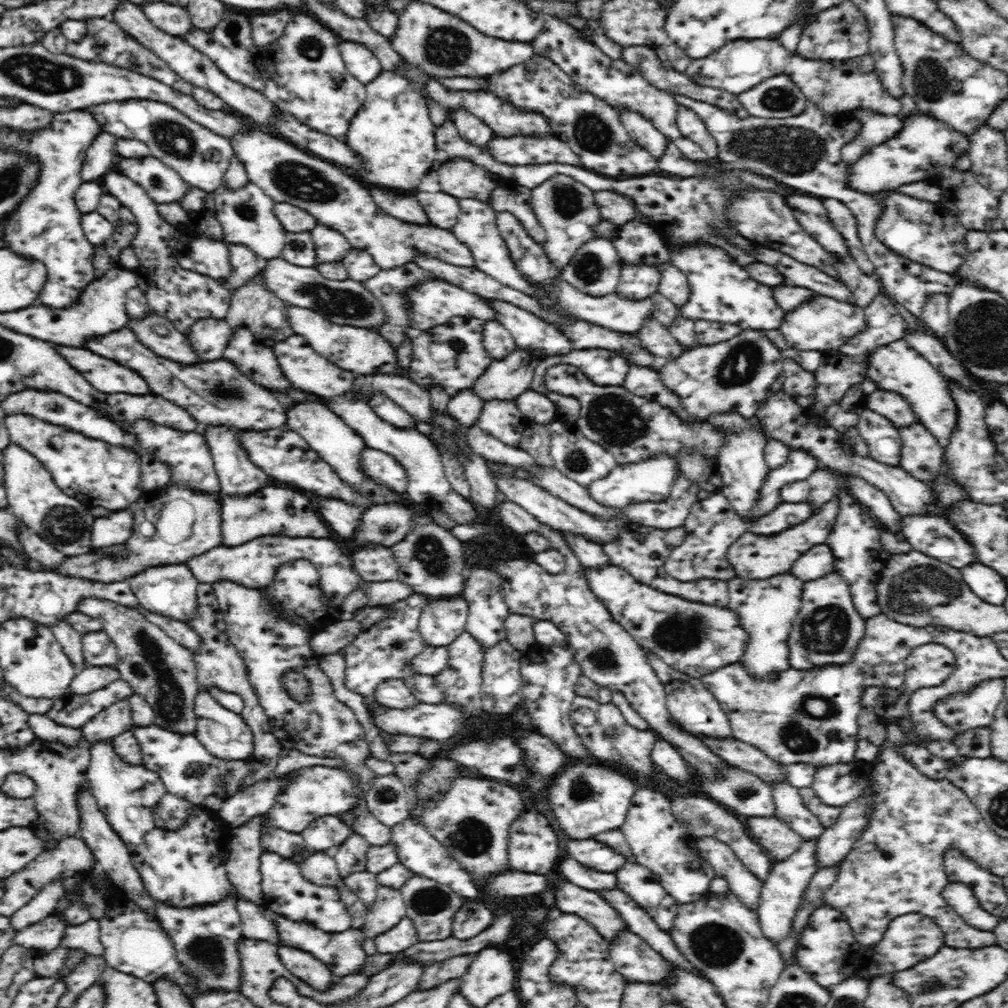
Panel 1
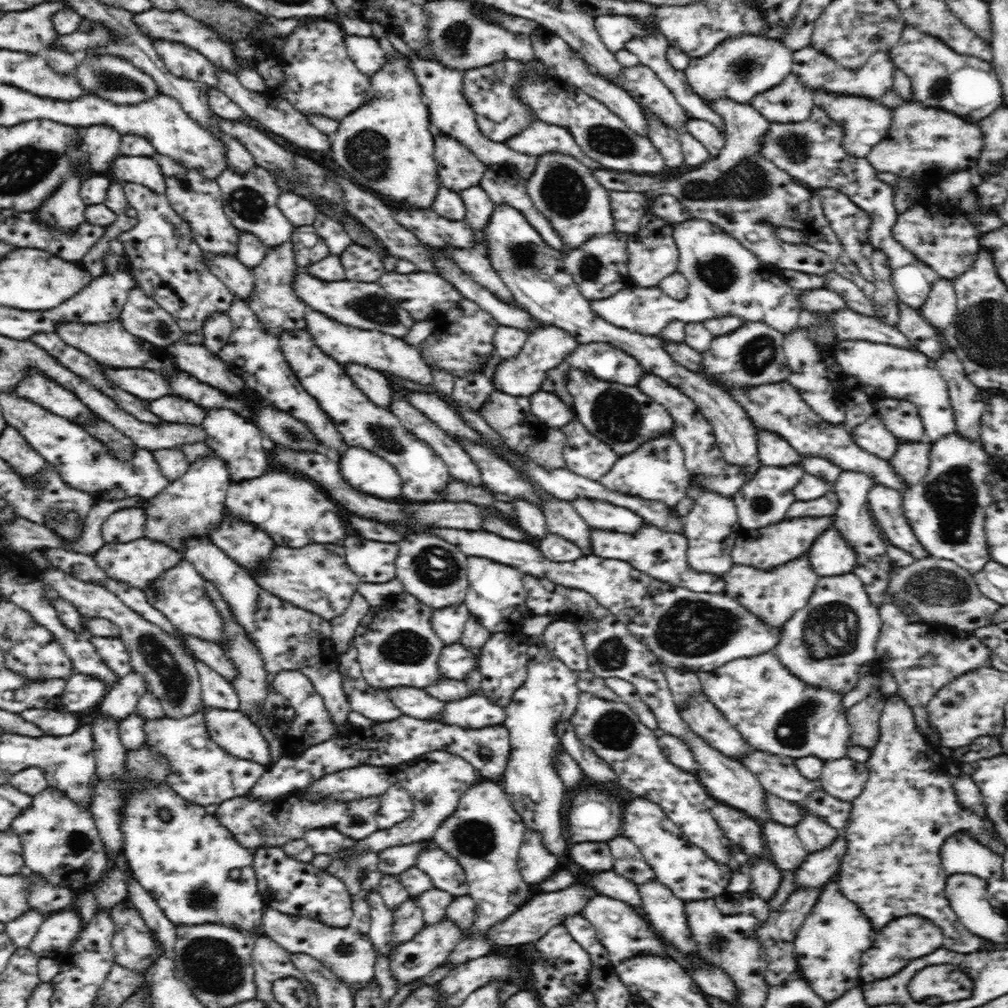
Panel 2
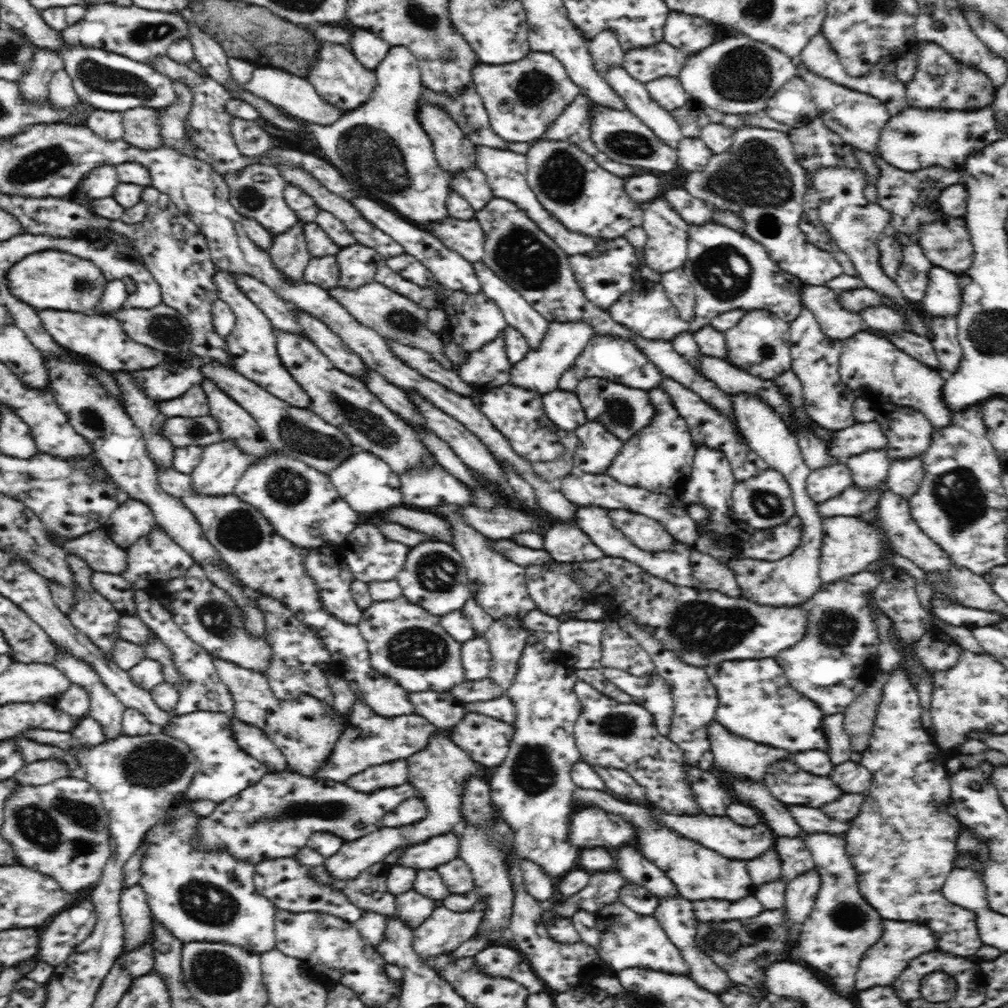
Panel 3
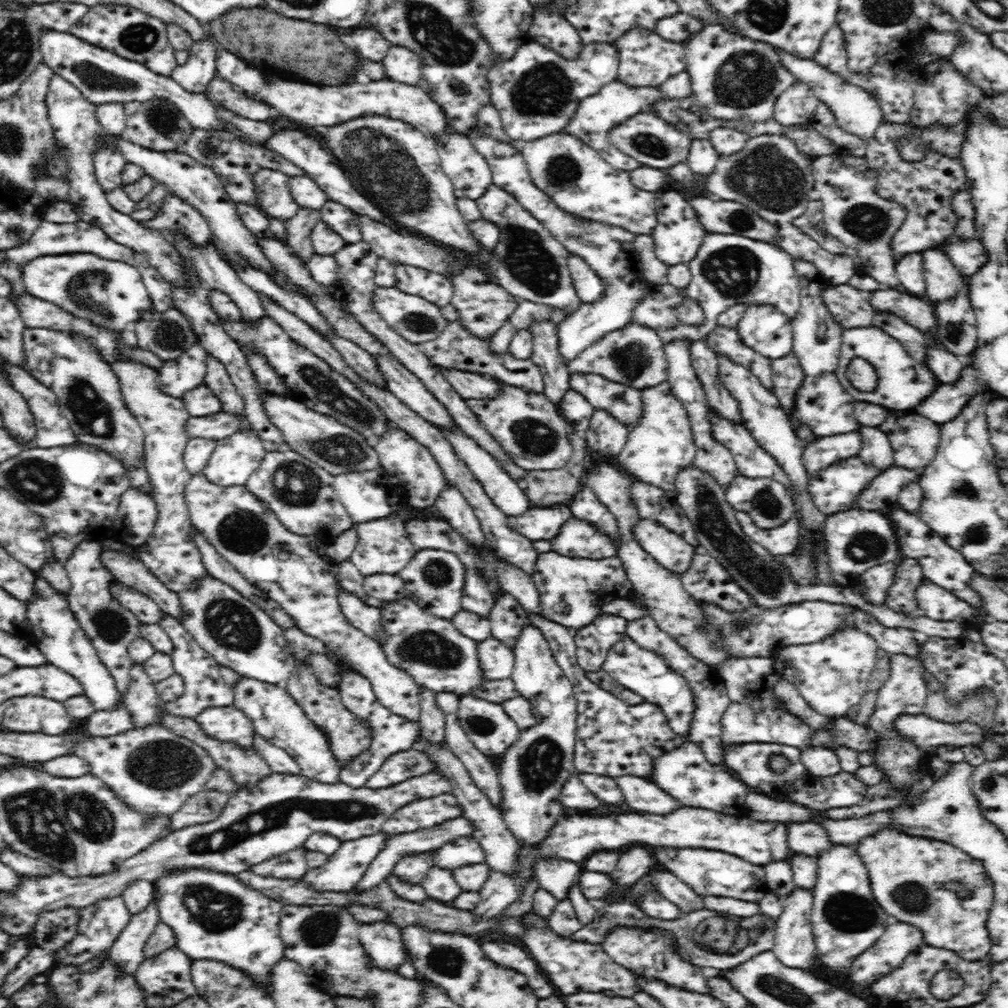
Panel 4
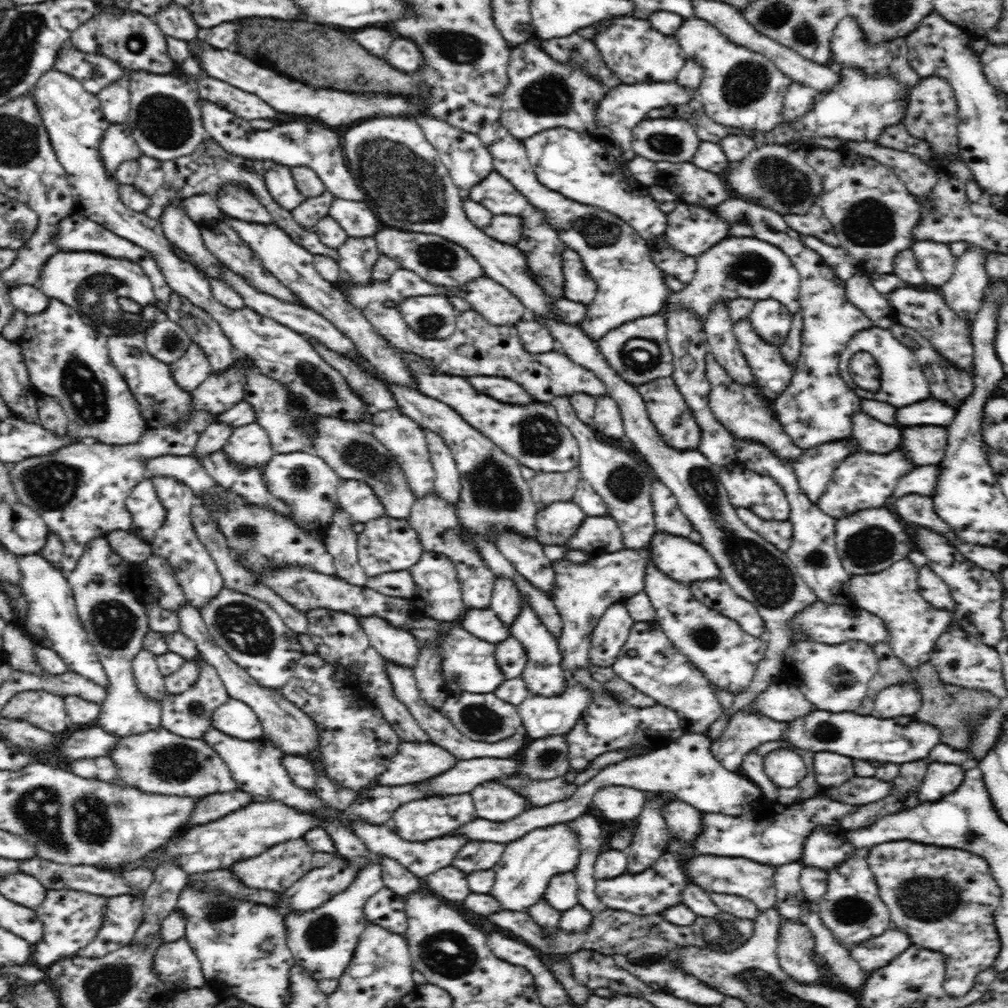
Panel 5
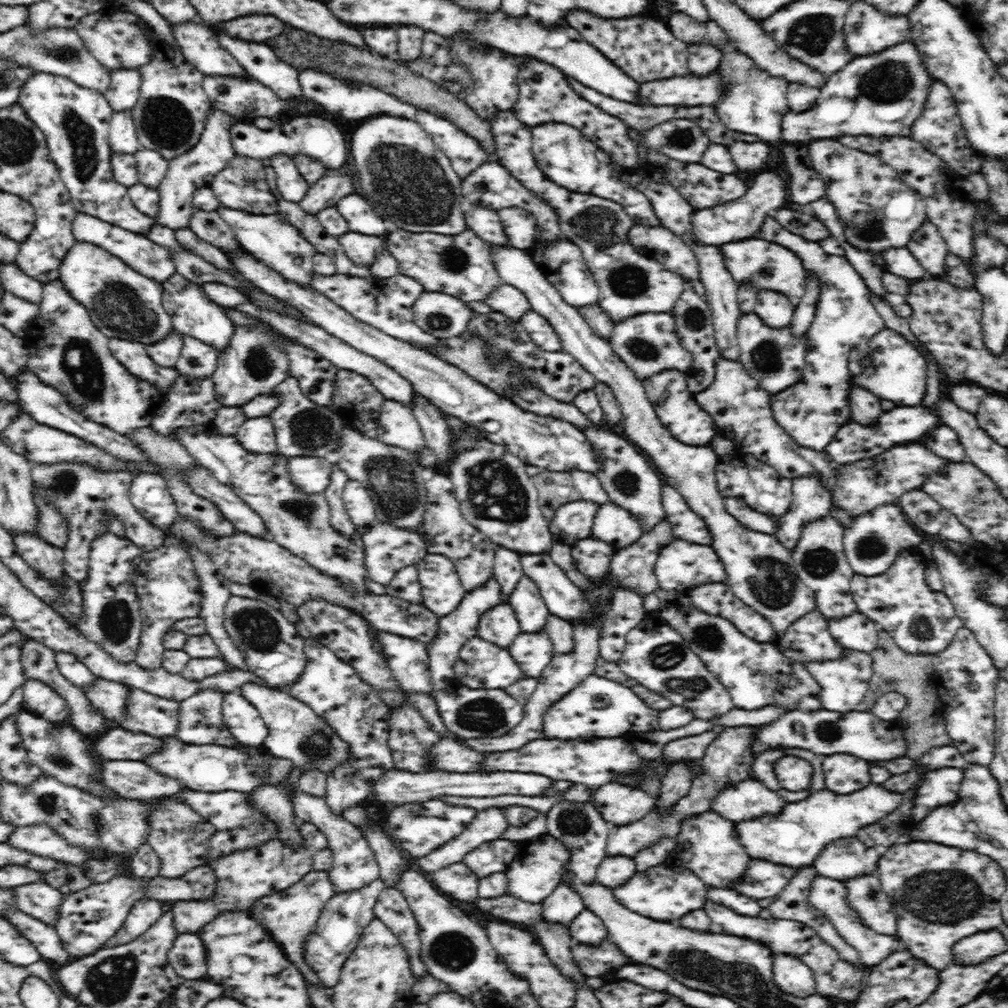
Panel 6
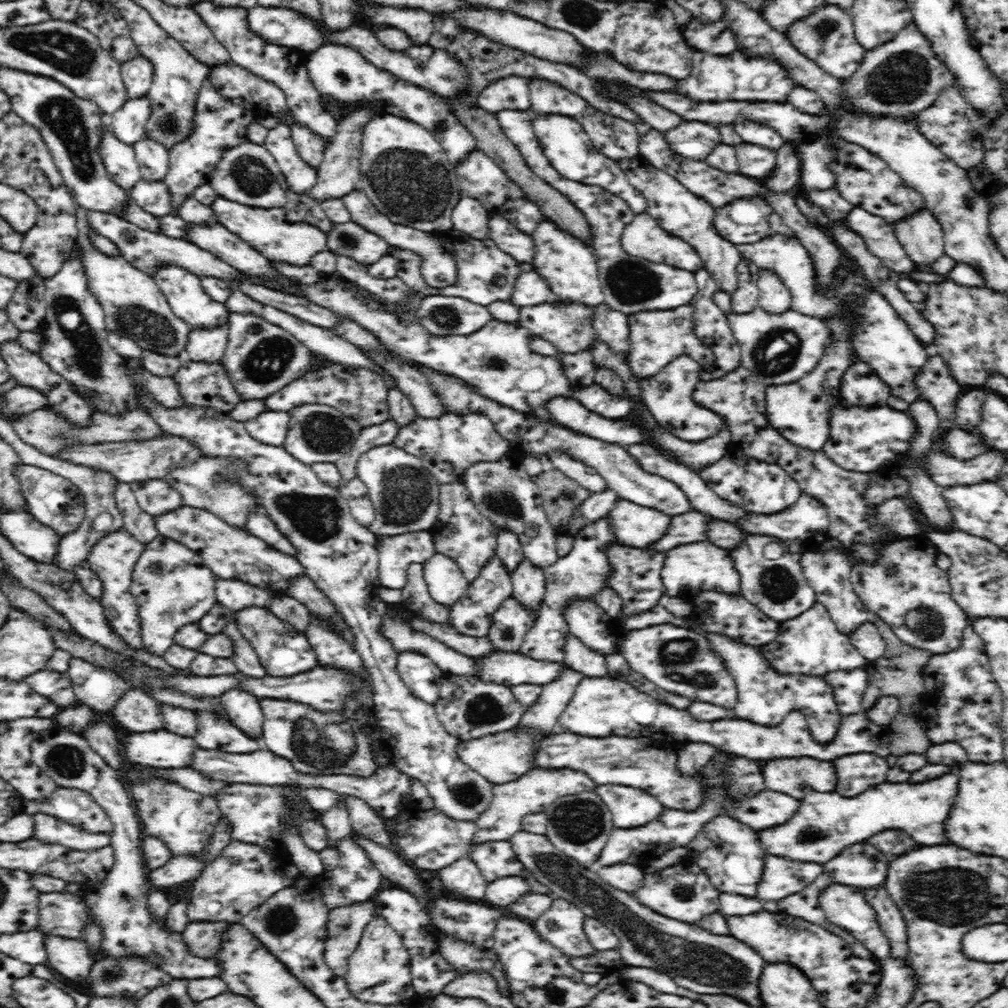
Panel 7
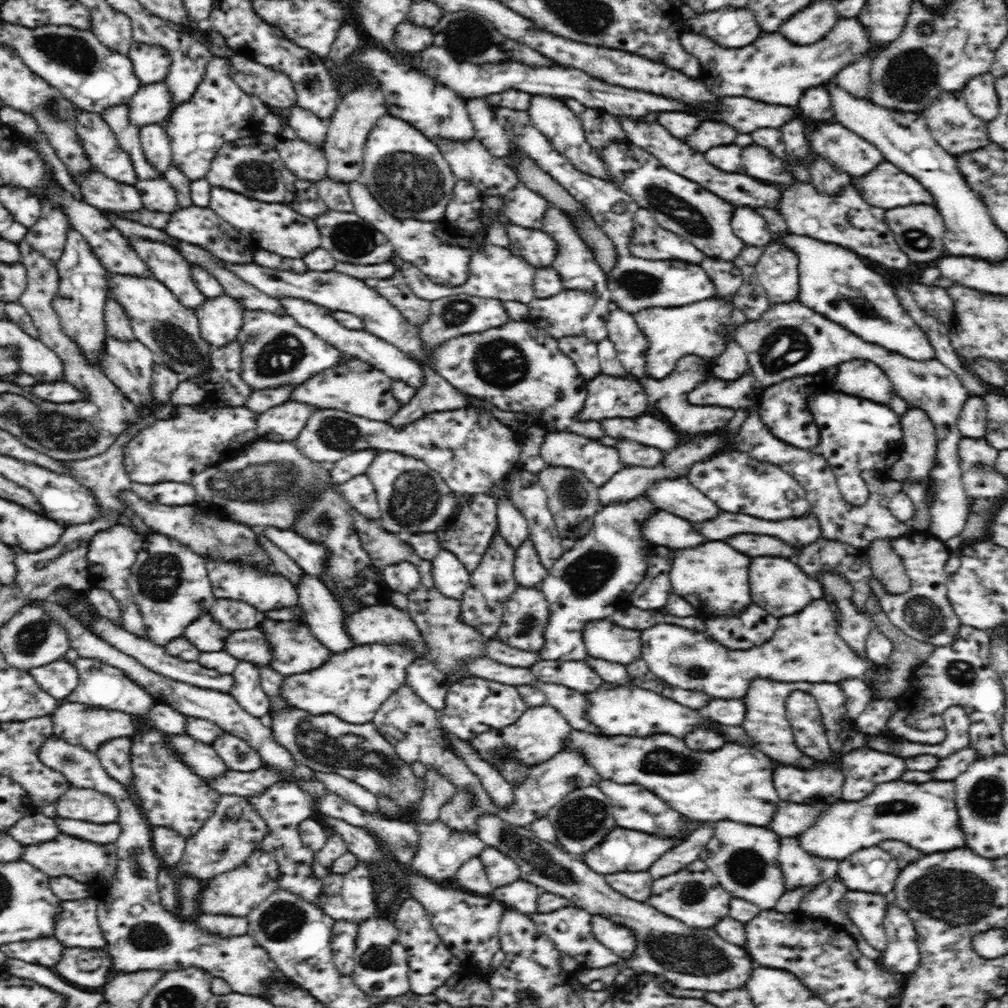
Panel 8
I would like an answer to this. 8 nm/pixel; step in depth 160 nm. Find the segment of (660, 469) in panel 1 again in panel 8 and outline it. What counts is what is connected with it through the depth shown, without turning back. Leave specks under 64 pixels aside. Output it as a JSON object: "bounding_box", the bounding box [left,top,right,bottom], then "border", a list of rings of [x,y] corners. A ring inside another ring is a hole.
{"bounding_box":[638,355,734,437],"border":[[[692,355],[680,358],[674,372],[666,378],[658,380],[645,376],[638,379],[638,383],[642,385],[642,389],[648,397],[648,405],[656,407],[661,412],[661,416],[664,414],[664,420],[668,424],[672,424],[674,430],[678,430],[682,434],[692,434],[694,437],[694,434],[714,430],[716,426],[722,424],[722,420],[730,420],[734,416],[734,410],[730,410],[730,408],[718,408],[715,405],[697,406],[686,402],[686,392],[696,389],[699,382],[710,379],[710,376],[714,376],[710,370],[710,362]]]}

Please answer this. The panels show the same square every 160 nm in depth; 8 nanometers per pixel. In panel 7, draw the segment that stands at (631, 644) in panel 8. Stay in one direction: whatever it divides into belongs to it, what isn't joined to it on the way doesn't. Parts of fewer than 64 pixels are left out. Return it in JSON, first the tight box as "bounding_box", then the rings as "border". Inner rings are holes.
{"bounding_box":[563,599,628,655],"border":[[[578,599],[570,603],[563,615],[570,633],[590,650],[601,655],[620,652],[628,631],[617,617],[608,616],[594,599]]]}

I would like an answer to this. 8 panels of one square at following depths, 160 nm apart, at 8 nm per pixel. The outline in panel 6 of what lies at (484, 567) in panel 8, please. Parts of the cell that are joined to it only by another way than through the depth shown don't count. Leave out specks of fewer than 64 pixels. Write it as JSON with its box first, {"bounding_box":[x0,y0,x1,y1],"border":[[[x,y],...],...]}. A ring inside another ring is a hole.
{"bounding_box":[427,577,502,692],"border":[[[494,577],[490,578],[484,586],[467,592],[462,598],[462,602],[447,614],[439,617],[438,638],[434,642],[427,645],[427,653],[429,656],[429,673],[432,681],[433,692],[444,690],[451,682],[454,682],[454,663],[458,658],[459,650],[462,645],[466,644],[470,638],[478,637],[478,623],[482,614],[486,609],[492,608],[501,603],[502,591],[498,582]]]}

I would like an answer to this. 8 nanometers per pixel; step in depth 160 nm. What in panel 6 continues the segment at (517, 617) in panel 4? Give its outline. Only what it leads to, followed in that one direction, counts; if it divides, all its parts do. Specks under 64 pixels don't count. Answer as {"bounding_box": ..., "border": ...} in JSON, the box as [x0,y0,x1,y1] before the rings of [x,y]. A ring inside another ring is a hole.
{"bounding_box":[493,546,523,603],"border":[[[498,546],[496,548],[496,560],[493,568],[493,577],[500,585],[502,591],[502,603],[508,603],[508,596],[514,592],[518,580],[523,576],[520,564],[520,553],[510,548]]]}

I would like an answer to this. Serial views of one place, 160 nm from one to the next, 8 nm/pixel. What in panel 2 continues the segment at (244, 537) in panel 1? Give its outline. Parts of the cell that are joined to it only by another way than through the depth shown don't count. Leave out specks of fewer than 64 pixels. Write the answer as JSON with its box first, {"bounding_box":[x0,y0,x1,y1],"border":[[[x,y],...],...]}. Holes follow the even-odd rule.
{"bounding_box":[225,468,347,548],"border":[[[274,468],[272,471],[264,472],[262,476],[240,482],[232,482],[225,498],[225,512],[231,512],[233,518],[255,524],[274,540],[277,545],[290,548],[302,548],[307,544],[344,544],[346,540],[347,520],[340,506],[336,506],[318,484],[307,477],[292,473],[291,471]]]}

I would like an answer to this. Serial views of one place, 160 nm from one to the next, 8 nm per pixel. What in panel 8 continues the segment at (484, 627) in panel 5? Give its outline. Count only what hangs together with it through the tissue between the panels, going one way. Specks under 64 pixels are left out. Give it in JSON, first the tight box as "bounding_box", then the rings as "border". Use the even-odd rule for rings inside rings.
{"bounding_box":[496,586,549,652],"border":[[[517,586],[504,603],[503,622],[496,638],[508,646],[537,652],[544,644],[544,630],[546,630],[549,616],[549,604],[540,587],[524,588]]]}

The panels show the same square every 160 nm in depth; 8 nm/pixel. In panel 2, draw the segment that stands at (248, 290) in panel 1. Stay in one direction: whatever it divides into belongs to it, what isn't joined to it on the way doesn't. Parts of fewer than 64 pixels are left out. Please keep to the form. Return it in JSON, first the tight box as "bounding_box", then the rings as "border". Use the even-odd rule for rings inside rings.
{"bounding_box":[244,241,311,337],"border":[[[291,241],[270,248],[262,262],[252,269],[255,285],[253,293],[244,301],[259,317],[259,321],[263,322],[264,330],[279,337],[286,331],[306,329],[305,314],[311,308],[295,295],[292,288],[295,274],[300,272],[300,267],[296,264]]]}

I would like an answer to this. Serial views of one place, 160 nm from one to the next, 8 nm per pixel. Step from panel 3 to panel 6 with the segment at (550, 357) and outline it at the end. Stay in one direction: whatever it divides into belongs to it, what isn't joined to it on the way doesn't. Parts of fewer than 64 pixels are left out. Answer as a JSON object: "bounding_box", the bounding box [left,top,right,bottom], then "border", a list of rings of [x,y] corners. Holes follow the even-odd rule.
{"bounding_box":[490,110,686,322],"border":[[[511,110],[500,111],[490,120],[496,149],[496,162],[504,165],[520,184],[549,204],[557,214],[564,238],[577,244],[589,271],[600,287],[597,304],[613,322],[646,312],[671,312],[686,288],[686,280],[668,270],[657,260],[636,251],[628,241],[634,222],[625,208],[617,202],[592,194],[570,192],[546,178],[537,167],[532,153],[532,127],[522,124]]]}

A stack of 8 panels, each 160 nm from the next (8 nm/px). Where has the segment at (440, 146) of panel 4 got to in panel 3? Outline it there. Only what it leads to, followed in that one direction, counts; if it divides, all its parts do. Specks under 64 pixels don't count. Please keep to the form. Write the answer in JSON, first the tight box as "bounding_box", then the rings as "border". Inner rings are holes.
{"bounding_box":[451,167,493,213],"border":[[[477,167],[451,175],[451,190],[462,195],[476,213],[493,197],[487,176]]]}

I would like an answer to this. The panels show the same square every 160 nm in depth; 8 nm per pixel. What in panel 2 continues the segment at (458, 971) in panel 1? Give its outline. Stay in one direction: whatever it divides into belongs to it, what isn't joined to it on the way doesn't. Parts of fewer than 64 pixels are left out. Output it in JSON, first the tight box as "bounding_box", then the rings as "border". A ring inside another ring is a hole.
{"bounding_box":[434,780,537,967],"border":[[[497,780],[476,782],[459,798],[456,810],[439,824],[434,832],[434,843],[454,858],[464,869],[469,896],[476,901],[476,920],[448,955],[443,964],[458,967],[468,960],[486,956],[492,952],[485,932],[506,919],[522,904],[529,902],[537,893],[524,882],[518,869],[518,854],[523,844],[526,825],[512,807],[512,801]]]}

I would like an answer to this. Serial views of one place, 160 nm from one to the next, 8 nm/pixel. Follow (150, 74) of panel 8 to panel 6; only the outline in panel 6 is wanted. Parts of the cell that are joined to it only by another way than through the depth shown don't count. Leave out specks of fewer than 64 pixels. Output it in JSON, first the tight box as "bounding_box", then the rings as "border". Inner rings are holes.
{"bounding_box":[103,68,141,112],"border":[[[124,68],[111,71],[110,84],[103,92],[113,112],[131,110],[139,97],[141,74],[138,68]]]}

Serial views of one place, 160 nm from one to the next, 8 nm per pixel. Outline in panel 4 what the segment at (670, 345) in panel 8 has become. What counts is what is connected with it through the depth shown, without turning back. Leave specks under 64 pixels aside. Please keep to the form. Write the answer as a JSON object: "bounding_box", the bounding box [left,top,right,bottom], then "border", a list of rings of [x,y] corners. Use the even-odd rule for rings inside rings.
{"bounding_box":[567,322,669,391],"border":[[[630,322],[624,328],[608,332],[604,338],[574,358],[567,364],[568,373],[600,375],[611,382],[642,391],[667,381],[669,365],[664,348],[665,343],[661,341],[655,330]]]}

